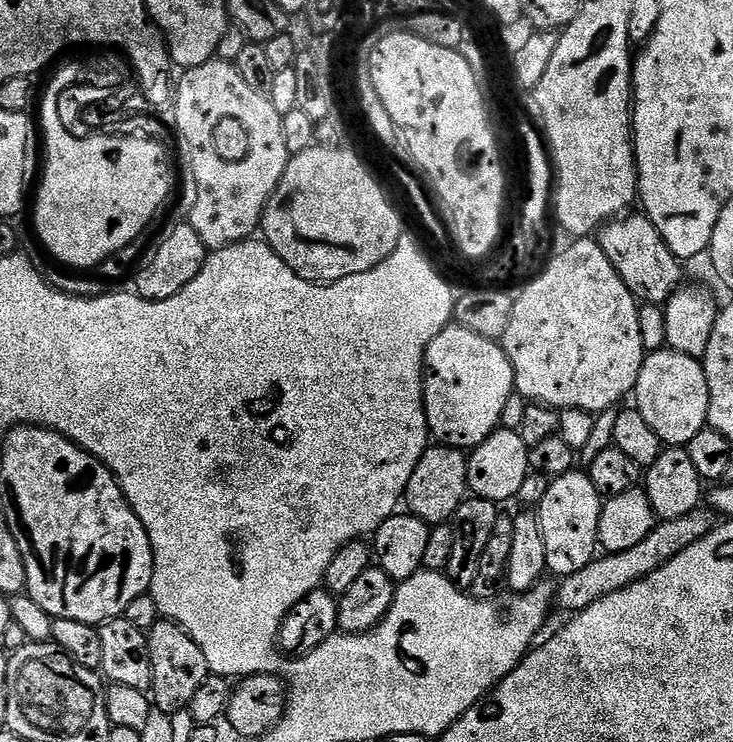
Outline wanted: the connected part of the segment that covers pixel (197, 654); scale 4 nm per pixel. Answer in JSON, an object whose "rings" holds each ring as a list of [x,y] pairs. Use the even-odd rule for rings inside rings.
{"rings":[[[160,619],[146,633],[150,646],[150,666],[152,667],[152,690],[150,699],[154,708],[167,714],[187,709],[188,703],[194,698],[194,693],[209,676],[206,654],[173,620]]]}

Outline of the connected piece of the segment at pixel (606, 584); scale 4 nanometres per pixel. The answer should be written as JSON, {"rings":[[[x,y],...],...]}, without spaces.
{"rings":[[[697,510],[682,518],[659,521],[654,530],[650,530],[650,534],[646,534],[646,538],[638,542],[638,546],[632,547],[631,550],[597,555],[586,566],[582,566],[578,574],[563,577],[559,581],[560,589],[557,587],[554,592],[555,603],[562,611],[568,612],[567,614],[586,610],[586,606],[594,606],[594,602],[610,594],[618,594],[618,590],[626,590],[626,586],[654,574],[654,570],[666,566],[670,558],[682,554],[686,546],[694,546],[694,542],[706,538],[706,534],[710,534],[717,524],[717,517],[708,510]]]}

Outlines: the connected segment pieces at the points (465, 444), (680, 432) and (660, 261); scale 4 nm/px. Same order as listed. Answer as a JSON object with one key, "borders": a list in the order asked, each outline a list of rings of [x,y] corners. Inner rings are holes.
{"borders":[[[[449,324],[424,352],[424,409],[431,439],[437,445],[461,450],[471,450],[486,442],[486,438],[500,427],[502,409],[514,394],[515,387],[510,358],[506,358],[497,341],[474,334],[474,330],[466,330],[461,324]]],[[[671,350],[649,352],[638,374],[634,407],[646,418],[650,430],[658,434],[661,445],[683,448],[705,428],[710,410],[710,390],[703,363],[697,357]],[[636,400],[636,401],[635,401]]],[[[625,214],[615,220],[609,220],[599,229],[599,246],[606,258],[610,258],[614,270],[618,270],[622,282],[631,290],[637,301],[663,306],[668,303],[677,288],[681,287],[681,261],[668,249],[662,234],[649,222],[647,216],[632,215]]]]}

